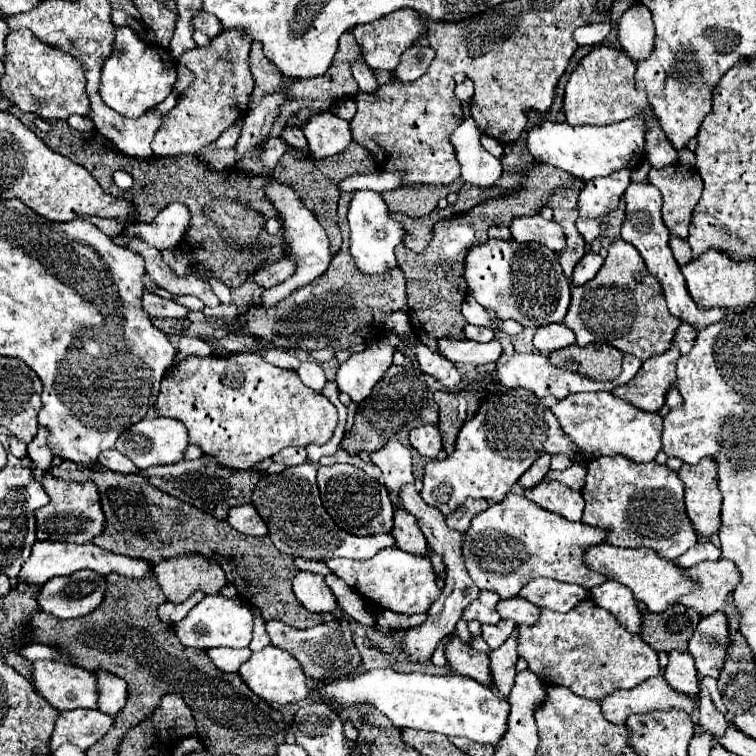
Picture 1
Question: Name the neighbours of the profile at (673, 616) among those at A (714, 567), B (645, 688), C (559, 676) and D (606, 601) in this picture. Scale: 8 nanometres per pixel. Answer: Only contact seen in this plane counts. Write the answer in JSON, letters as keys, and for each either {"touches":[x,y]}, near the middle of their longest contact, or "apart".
{"A":{"touches":[690,608]},"B":"apart","C":{"touches":[648,644]},"D":{"touches":[641,618]}}

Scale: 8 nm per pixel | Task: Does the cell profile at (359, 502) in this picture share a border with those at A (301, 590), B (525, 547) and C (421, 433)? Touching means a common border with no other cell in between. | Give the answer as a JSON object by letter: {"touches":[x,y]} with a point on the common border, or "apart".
{"A":"apart","B":"apart","C":"apart"}

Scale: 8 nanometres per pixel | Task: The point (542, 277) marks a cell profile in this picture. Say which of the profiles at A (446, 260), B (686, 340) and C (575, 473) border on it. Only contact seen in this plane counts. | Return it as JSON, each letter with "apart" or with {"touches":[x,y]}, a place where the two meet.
{"A":{"touches":[465,261]},"B":"apart","C":"apart"}

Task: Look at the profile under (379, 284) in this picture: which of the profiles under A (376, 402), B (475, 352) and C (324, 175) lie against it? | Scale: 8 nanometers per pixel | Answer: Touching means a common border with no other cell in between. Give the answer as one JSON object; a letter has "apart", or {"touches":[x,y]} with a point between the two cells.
{"A":"apart","B":"apart","C":{"touches":[337,224]}}

